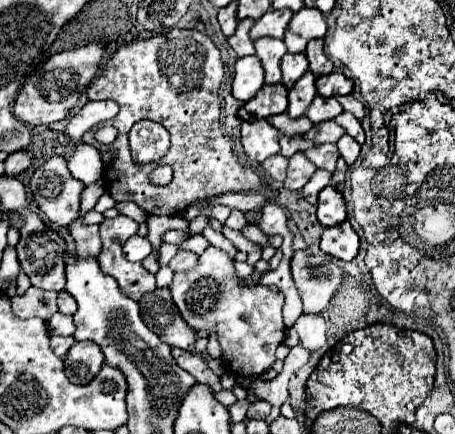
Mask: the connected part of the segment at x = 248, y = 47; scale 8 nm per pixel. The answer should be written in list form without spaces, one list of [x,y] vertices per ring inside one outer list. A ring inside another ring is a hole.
[[[242,19],[238,23],[238,29],[232,37],[228,37],[230,47],[236,51],[238,57],[246,57],[246,55],[254,55],[254,43],[250,39],[250,29],[254,25],[254,19]]]

